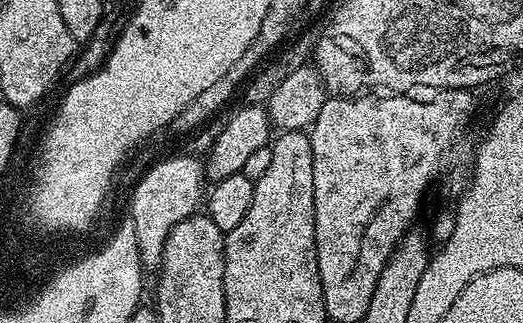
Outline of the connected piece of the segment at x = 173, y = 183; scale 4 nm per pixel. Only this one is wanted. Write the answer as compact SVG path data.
M174 155L154 163L142 175L142 180L130 195L128 222L136 233L136 245L143 268L157 269L162 265L164 241L180 221L199 210L204 199L204 163L190 155Z

